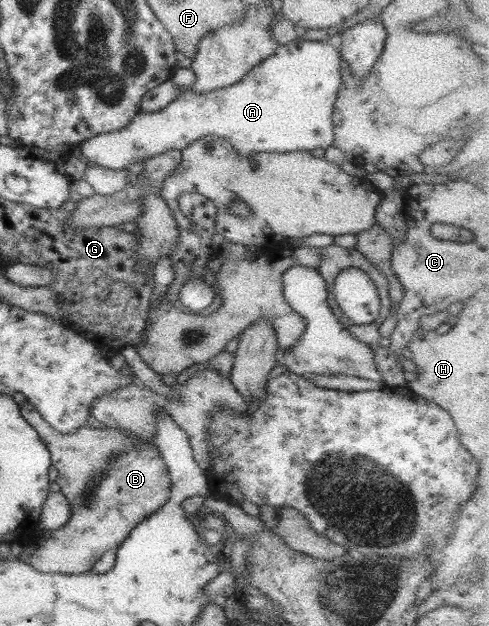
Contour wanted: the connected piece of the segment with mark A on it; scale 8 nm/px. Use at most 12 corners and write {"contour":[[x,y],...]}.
{"contour":[[300,36],[238,82],[78,144],[112,170],[212,134],[333,146],[341,52]]}

